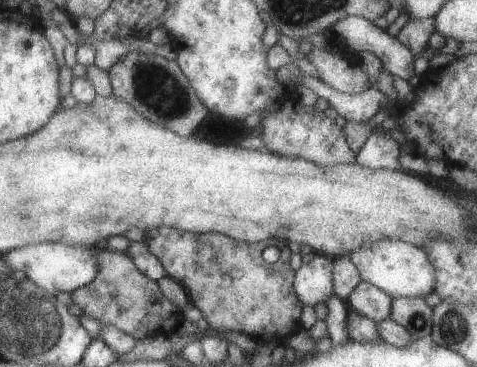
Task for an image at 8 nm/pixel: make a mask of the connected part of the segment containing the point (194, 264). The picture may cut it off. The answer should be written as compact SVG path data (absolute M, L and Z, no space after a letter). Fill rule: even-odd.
M160 227L146 233L146 246L164 266L166 273L183 284L191 303L203 313L210 328L219 332L237 332L245 334L257 343L257 346L266 344L277 347L286 345L289 337L293 336L302 327L302 309L304 304L294 290L296 271L290 265L290 248L286 241L269 238L257 243L237 241L225 234L204 233L195 234L170 227ZM268 246L280 249L280 257L274 263L264 261L262 251Z

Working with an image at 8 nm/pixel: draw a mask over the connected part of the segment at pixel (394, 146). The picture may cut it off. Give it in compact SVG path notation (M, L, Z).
M376 130L366 140L366 144L357 154L357 163L372 170L400 170L400 145L397 138Z

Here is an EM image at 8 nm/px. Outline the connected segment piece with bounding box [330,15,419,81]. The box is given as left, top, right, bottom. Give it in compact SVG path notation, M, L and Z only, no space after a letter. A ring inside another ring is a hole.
M346 16L331 29L340 42L354 51L370 50L380 58L383 68L392 76L410 80L416 75L414 60L419 56L412 54L397 37L390 36L387 30L362 16Z

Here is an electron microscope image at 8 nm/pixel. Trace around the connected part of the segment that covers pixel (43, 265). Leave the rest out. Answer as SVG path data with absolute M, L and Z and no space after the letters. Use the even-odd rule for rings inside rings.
M41 242L18 247L6 252L2 256L2 260L8 264L8 268L12 270L12 273L16 272L16 270L24 272L30 280L33 280L40 288L46 290L48 294L71 293L73 290L93 282L96 274L98 274L98 264L96 264L93 248L68 246L66 243Z

